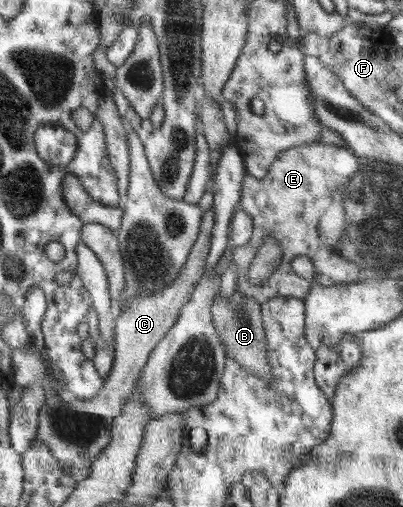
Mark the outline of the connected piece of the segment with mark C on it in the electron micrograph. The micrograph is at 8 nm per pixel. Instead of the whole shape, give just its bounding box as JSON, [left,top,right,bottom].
[36,204,215,482]

